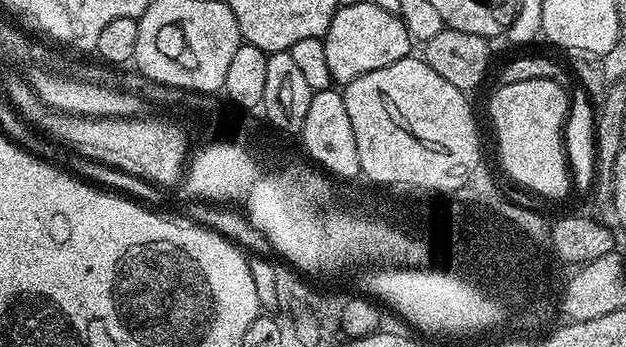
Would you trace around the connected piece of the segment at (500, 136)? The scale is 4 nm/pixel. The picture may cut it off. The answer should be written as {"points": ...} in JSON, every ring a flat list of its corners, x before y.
{"points":[[522,79,522,83,500,83,493,91,492,98,488,101,488,113,492,116,492,125,496,128,496,149,500,152,500,165,508,172,508,177,512,181,517,181,524,189,529,189,532,193,537,193,540,197,549,197,552,201,560,201,573,188,573,181,569,172,568,157,564,152,564,123,568,117,569,94,565,91,564,85,558,81,550,79]]}

